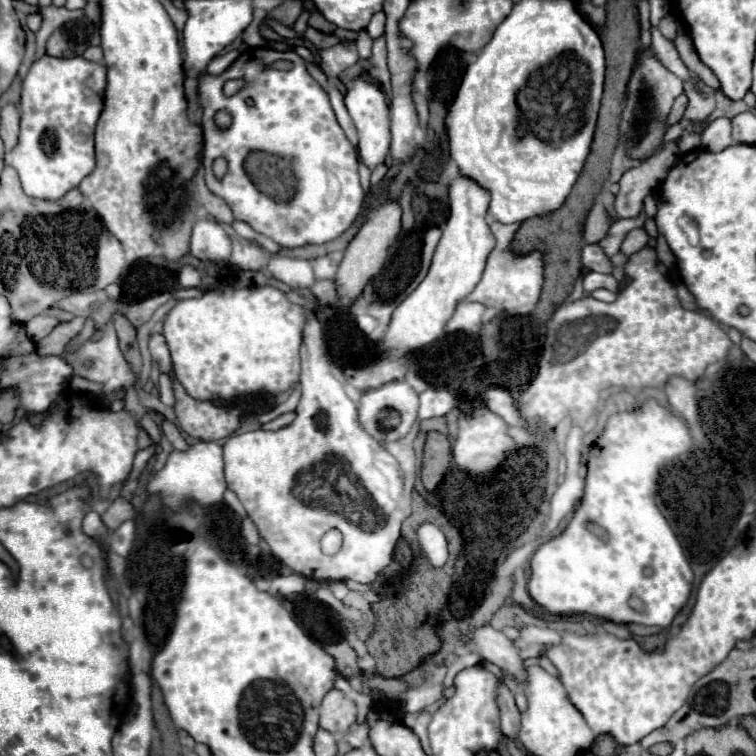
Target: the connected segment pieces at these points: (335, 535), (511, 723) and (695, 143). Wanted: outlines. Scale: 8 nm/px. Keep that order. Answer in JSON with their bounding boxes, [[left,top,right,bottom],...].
[[321,530,343,554],[497,680,519,738],[677,134,701,154]]

